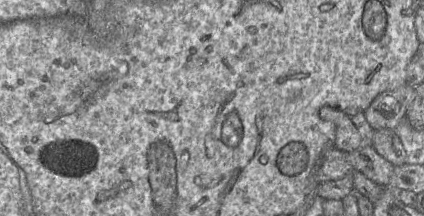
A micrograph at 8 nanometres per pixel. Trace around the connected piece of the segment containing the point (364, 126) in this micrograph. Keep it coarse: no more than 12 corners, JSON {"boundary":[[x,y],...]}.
{"boundary":[[325,106],[320,116],[336,126],[334,146],[352,151],[372,145],[365,112],[348,115]]}

